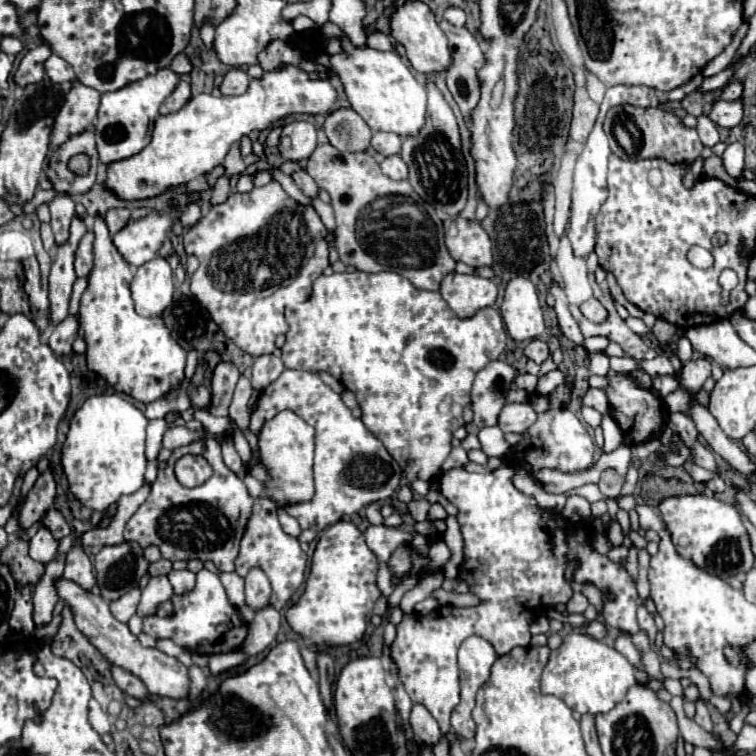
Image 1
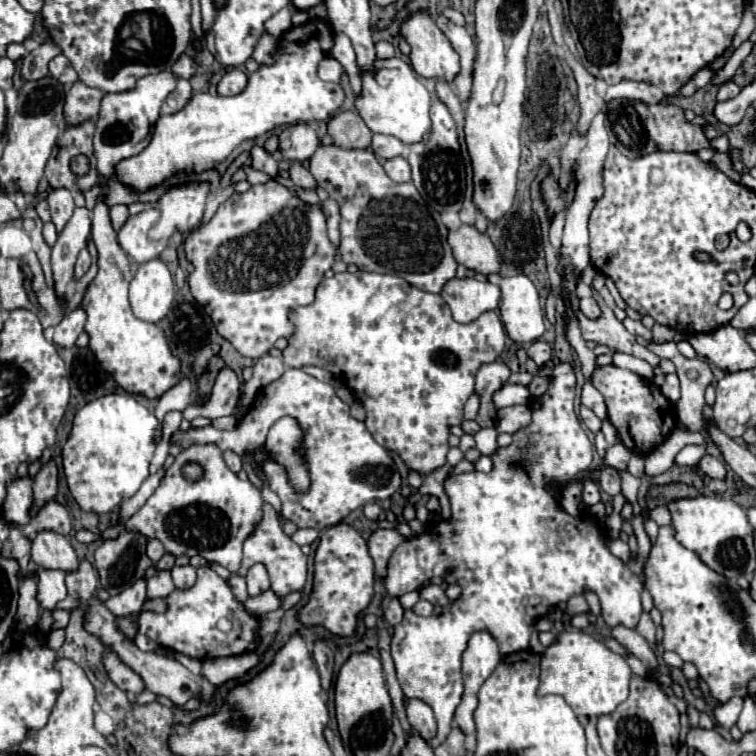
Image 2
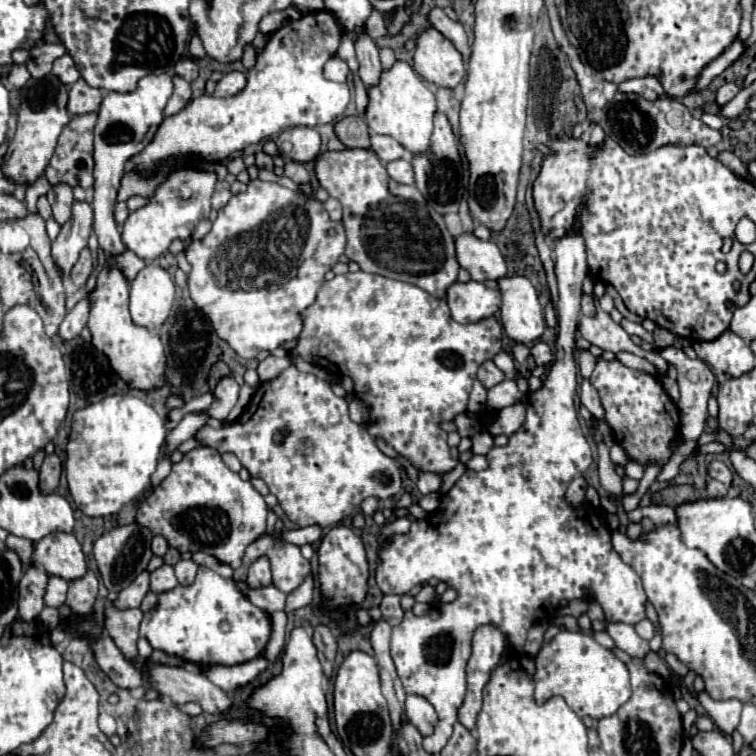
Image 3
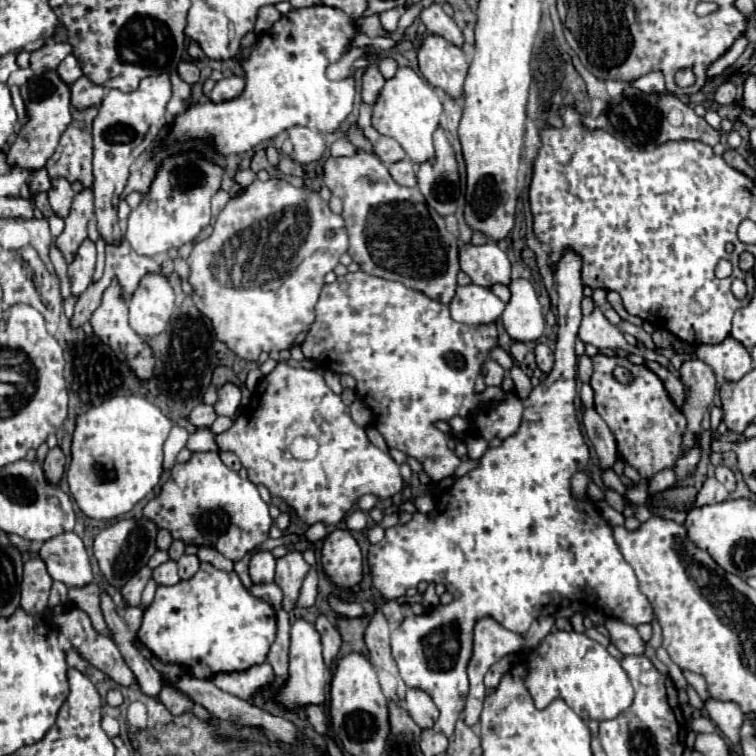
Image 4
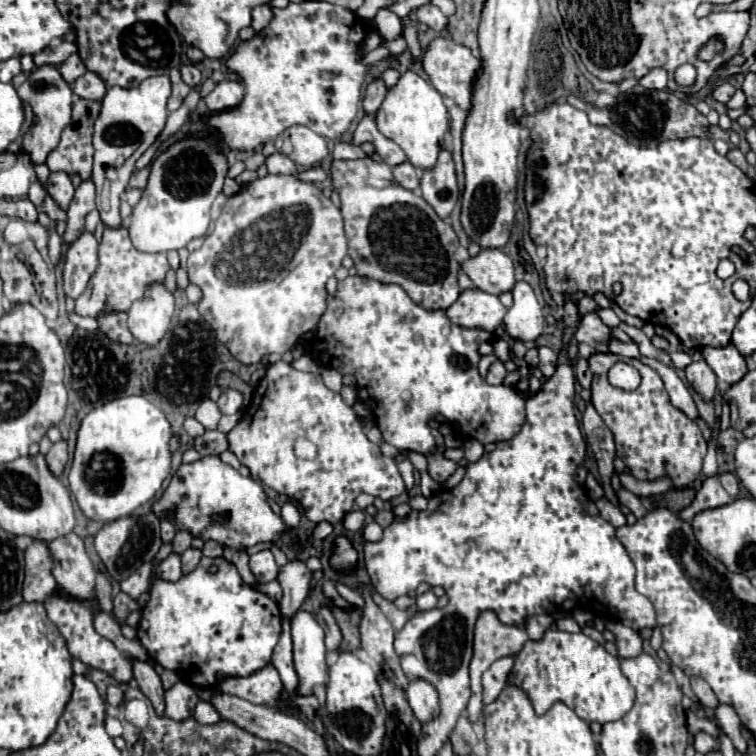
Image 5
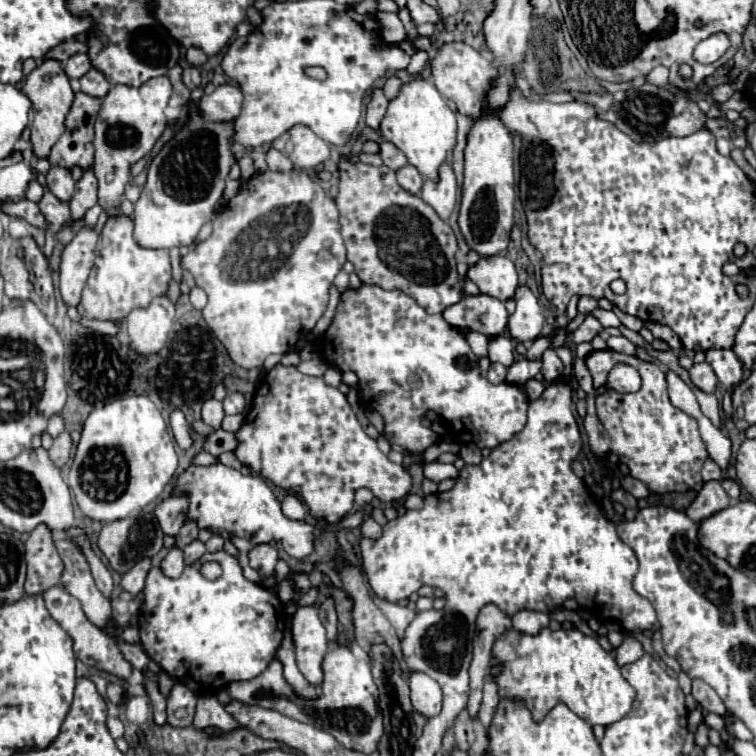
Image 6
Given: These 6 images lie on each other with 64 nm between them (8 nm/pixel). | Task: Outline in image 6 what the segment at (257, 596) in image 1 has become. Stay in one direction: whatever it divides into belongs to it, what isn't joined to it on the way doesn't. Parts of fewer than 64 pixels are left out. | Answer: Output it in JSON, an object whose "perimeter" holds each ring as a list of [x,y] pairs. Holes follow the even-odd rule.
{"perimeter":[[[258,544],[250,550],[250,566],[262,576],[268,578],[274,574],[274,566],[278,562],[278,552],[270,544]]]}

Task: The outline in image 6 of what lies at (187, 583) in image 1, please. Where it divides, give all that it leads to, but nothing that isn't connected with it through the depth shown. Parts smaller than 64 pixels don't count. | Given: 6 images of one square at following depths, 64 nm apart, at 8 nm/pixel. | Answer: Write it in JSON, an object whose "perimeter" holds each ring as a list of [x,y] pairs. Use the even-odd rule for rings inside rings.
{"perimeter":[[[194,540],[192,544],[188,544],[188,546],[184,548],[184,562],[186,562],[186,564],[194,564],[204,552],[206,552],[204,544],[202,544],[200,540]]]}

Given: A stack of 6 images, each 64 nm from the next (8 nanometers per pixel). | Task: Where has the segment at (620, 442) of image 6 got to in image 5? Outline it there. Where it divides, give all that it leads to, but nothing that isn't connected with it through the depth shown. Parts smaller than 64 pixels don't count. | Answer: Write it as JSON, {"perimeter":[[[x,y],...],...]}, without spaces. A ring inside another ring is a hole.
{"perimeter":[[[592,354],[588,362],[594,372],[592,404],[606,422],[606,426],[612,430],[618,456],[630,468],[632,476],[636,476],[638,480],[656,480],[668,474],[672,478],[674,488],[690,486],[702,470],[702,460],[706,456],[706,440],[698,424],[684,416],[676,406],[672,406],[658,372],[644,366],[636,358],[624,358],[616,354]],[[616,362],[626,362],[640,372],[642,382],[636,390],[626,392],[608,382],[608,370]]]}

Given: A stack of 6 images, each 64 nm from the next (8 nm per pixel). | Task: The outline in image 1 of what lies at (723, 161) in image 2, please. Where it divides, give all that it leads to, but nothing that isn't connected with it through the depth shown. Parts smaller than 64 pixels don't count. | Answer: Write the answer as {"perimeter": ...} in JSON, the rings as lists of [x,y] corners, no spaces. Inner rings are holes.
{"perimeter":[[[710,156],[710,158],[706,158],[706,160],[704,160],[702,176],[704,176],[704,178],[718,178],[718,180],[722,180],[722,182],[724,182],[724,184],[728,184],[728,186],[738,188],[738,180],[726,174],[726,170],[722,168],[722,160],[720,160],[718,156]]]}

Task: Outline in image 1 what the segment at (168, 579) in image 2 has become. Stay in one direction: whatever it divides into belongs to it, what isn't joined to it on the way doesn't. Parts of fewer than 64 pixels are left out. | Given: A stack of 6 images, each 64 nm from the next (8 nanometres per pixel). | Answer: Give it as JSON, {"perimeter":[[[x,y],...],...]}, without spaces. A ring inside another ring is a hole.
{"perimeter":[[[166,576],[150,578],[148,586],[142,590],[142,598],[138,604],[138,616],[140,618],[154,616],[158,606],[170,598],[172,598],[172,586],[170,586],[168,578]]]}

